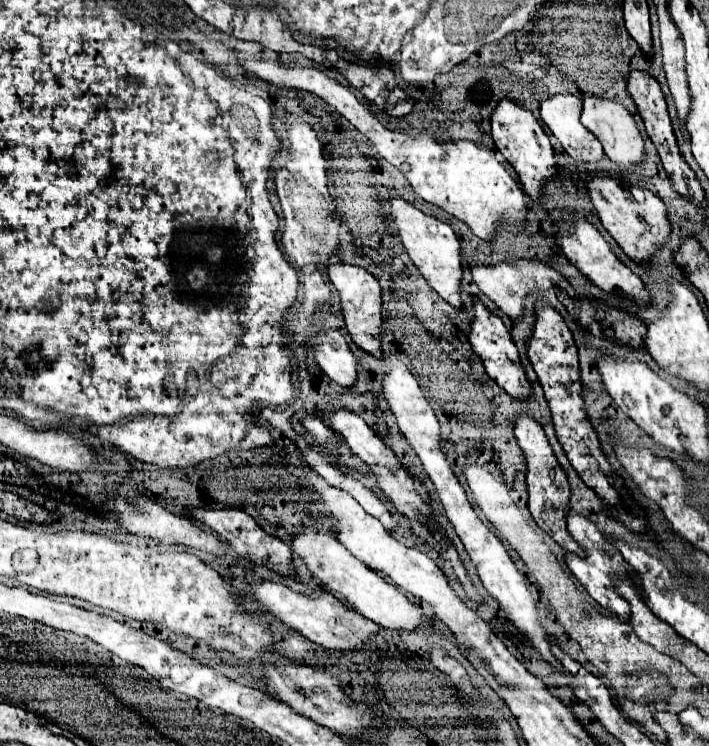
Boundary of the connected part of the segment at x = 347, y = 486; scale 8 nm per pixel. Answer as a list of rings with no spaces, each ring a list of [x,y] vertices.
[[[344,480],[342,482],[342,490],[344,492],[348,492],[370,516],[376,516],[382,524],[384,524],[384,528],[386,530],[394,530],[396,528],[396,522],[394,522],[394,516],[388,512],[388,508],[384,506],[384,502],[370,490],[370,488],[366,488],[362,482],[358,482],[358,480]]]

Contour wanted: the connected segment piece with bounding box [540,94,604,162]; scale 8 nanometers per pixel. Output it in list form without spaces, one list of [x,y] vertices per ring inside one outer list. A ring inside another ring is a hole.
[[[572,94],[552,96],[542,102],[542,122],[560,140],[564,152],[578,162],[600,162],[604,150],[598,138],[580,122],[582,100]]]

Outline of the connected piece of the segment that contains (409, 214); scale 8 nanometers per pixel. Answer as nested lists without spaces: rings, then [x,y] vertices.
[[[392,196],[388,200],[390,204],[390,216],[398,228],[398,234],[412,258],[412,262],[416,264],[416,268],[420,270],[420,274],[424,276],[424,280],[440,294],[440,298],[444,302],[448,302],[454,308],[462,308],[462,298],[460,298],[460,280],[462,280],[462,258],[460,258],[460,240],[454,234],[454,230],[450,228],[450,224],[440,222],[432,216],[426,216],[424,212],[420,212],[416,206],[408,204],[406,200]]]

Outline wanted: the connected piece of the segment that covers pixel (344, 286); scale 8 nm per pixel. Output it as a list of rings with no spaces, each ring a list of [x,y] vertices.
[[[334,264],[328,268],[328,272],[330,272],[330,282],[340,294],[344,322],[354,344],[364,352],[382,358],[382,340],[380,340],[382,338],[382,288],[378,280],[364,268],[348,266],[348,264]]]

